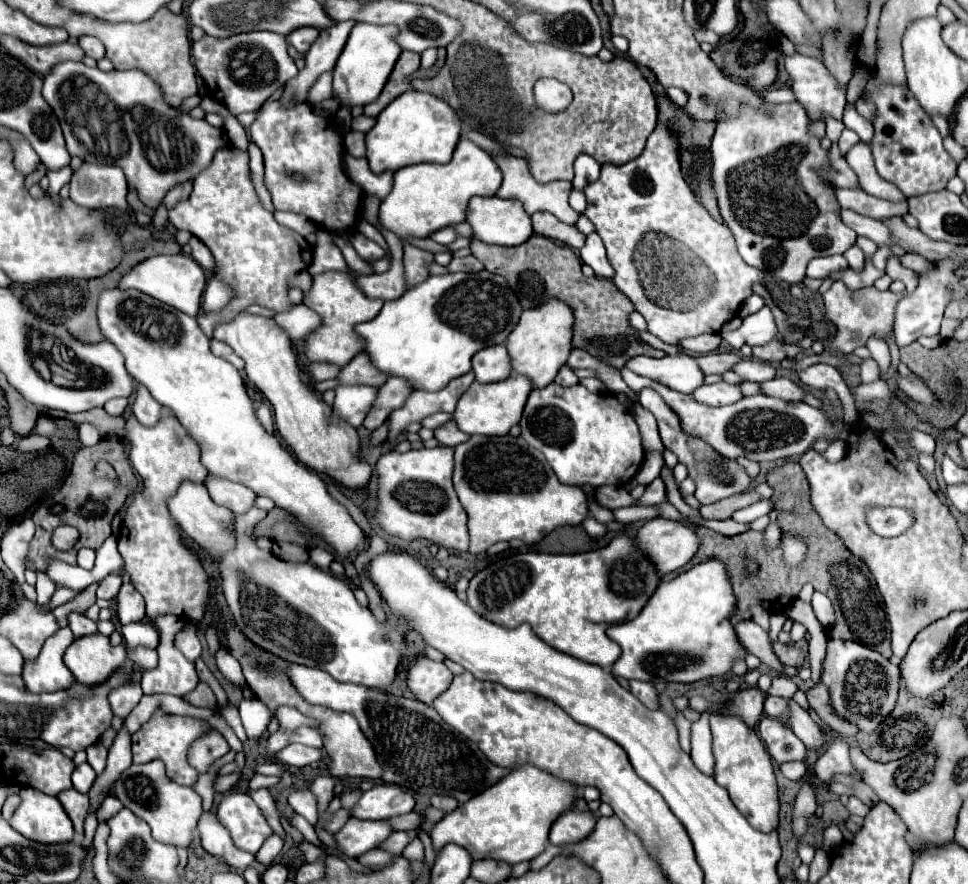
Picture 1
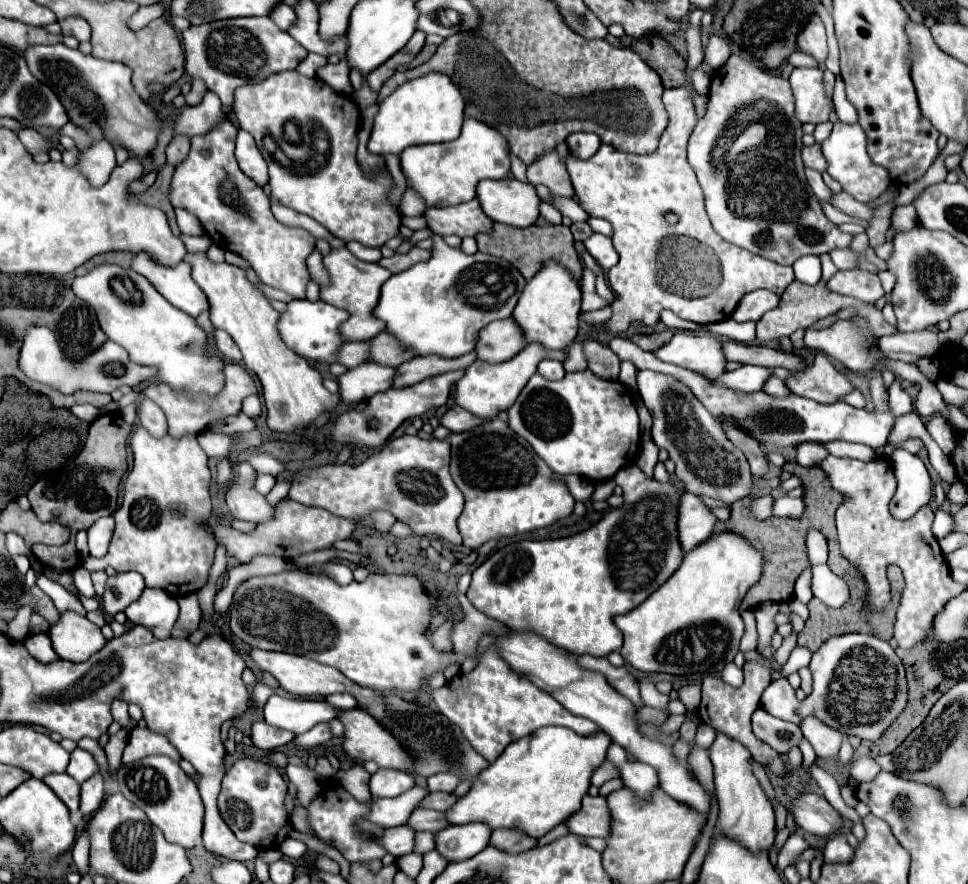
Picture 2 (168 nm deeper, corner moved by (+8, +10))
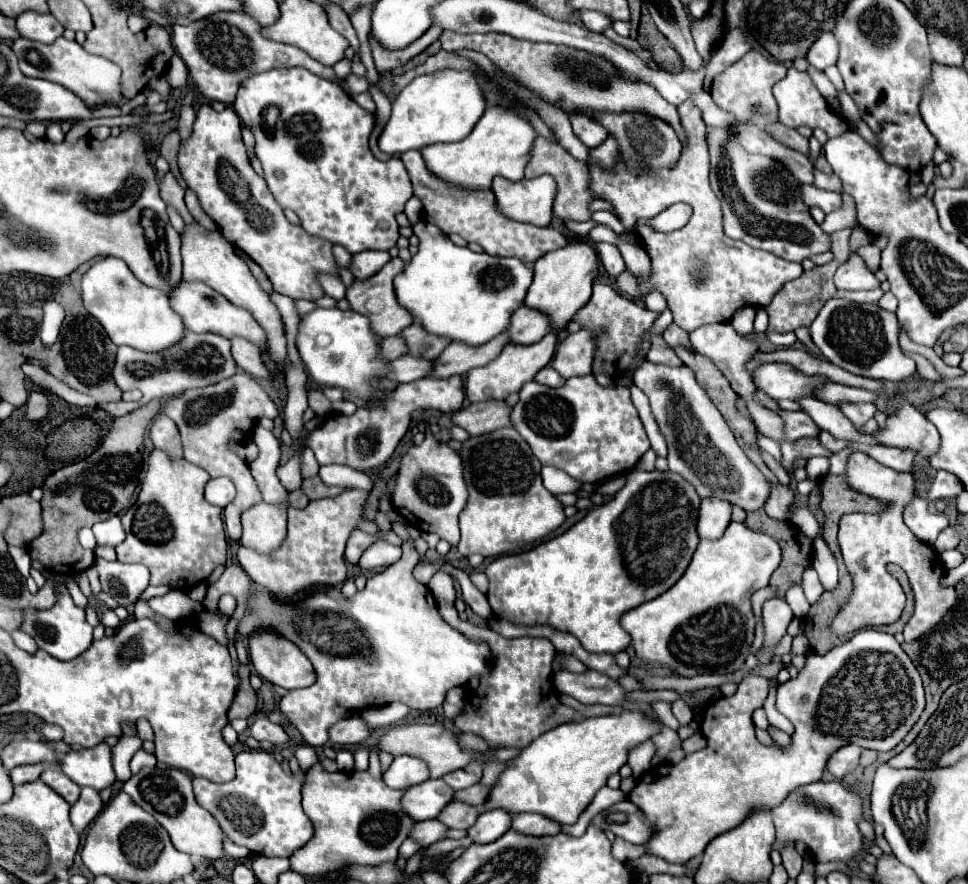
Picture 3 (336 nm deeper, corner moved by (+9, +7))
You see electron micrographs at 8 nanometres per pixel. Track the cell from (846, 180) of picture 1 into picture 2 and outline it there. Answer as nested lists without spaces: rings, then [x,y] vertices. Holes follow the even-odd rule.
[[[818,142],[812,146],[802,146],[802,160],[804,160],[804,166],[808,166],[808,168],[814,168],[818,172],[826,170],[826,160],[822,156]]]

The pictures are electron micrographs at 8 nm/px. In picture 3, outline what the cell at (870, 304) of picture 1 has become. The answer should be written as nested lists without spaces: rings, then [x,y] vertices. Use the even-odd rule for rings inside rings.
[[[851,253],[851,257],[837,269],[833,281],[837,289],[847,291],[871,291],[881,285],[875,279],[875,275],[869,269],[865,269],[863,259],[857,253]]]

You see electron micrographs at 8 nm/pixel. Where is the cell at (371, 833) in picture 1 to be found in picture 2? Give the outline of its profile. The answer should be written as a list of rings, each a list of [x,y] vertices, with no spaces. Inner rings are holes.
[[[414,786],[396,798],[380,798],[372,806],[370,822],[380,822],[380,826],[386,826],[386,828],[406,824],[410,814],[420,806],[420,802],[426,796],[428,796],[426,788]]]

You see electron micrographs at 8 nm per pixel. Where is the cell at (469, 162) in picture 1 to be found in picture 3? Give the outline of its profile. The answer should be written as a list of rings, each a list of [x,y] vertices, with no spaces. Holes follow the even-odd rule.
[[[487,107],[485,113],[481,115],[481,119],[477,121],[477,125],[473,127],[473,131],[463,141],[427,145],[421,149],[421,155],[423,155],[425,167],[429,169],[429,173],[433,173],[435,177],[441,177],[441,181],[445,181],[447,185],[459,185],[463,189],[489,189],[491,179],[497,175],[505,177],[509,181],[523,179],[523,167],[529,159],[529,149],[531,149],[533,139],[535,139],[535,129],[523,117],[519,117],[517,113],[513,113],[511,109],[505,109],[505,107]]]

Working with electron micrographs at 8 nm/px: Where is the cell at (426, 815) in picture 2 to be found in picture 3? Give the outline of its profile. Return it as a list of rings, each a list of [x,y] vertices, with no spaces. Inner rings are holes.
[[[449,803],[439,815],[437,815],[437,819],[443,823],[443,825],[447,825],[449,829],[469,829],[473,823],[475,823],[475,819],[477,819],[477,815],[479,815],[479,811],[477,811],[477,807],[471,807],[471,805],[465,805],[465,803]]]

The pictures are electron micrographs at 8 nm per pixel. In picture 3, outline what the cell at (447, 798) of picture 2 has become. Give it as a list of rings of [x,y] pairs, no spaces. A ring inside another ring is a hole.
[[[473,785],[469,789],[463,789],[463,791],[457,791],[453,795],[453,801],[465,801],[467,805],[473,805],[473,807],[479,807],[485,803],[485,797],[489,793],[489,787],[485,785]]]

